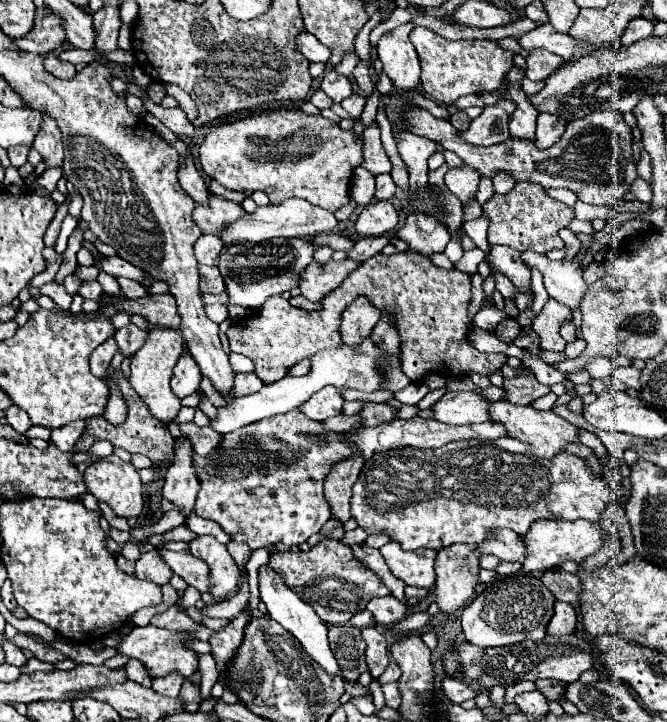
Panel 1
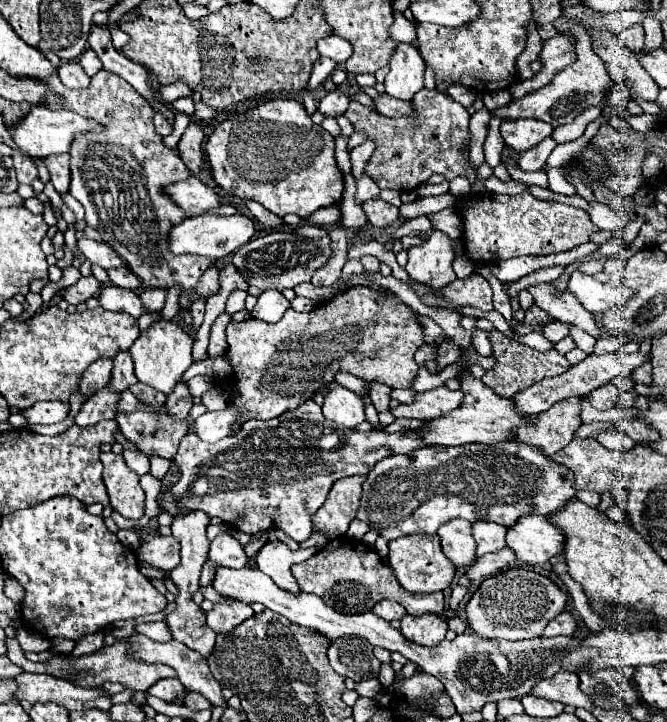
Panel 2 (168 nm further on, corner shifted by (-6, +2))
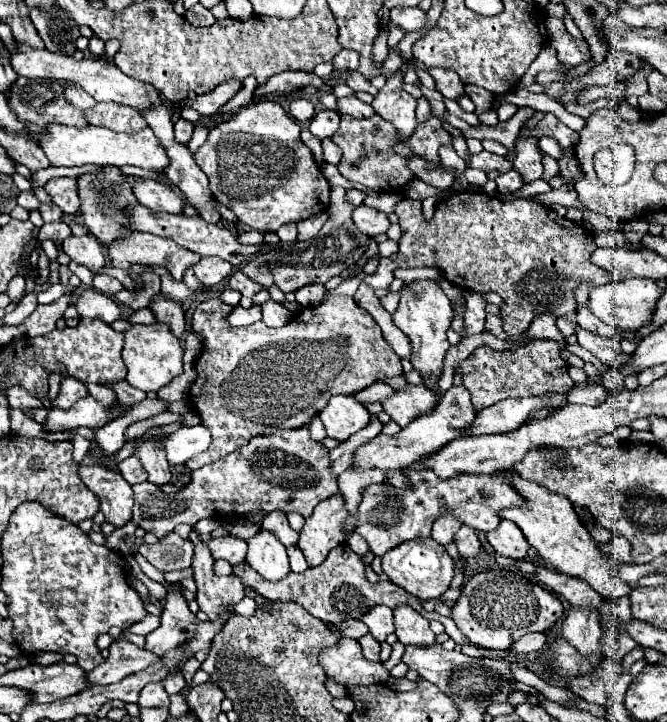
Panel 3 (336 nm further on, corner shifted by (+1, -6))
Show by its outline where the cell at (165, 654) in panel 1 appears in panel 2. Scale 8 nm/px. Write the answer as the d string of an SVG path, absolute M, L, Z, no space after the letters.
M7 640L7 656L13 664L17 664L23 672L39 672L39 674L51 674L51 676L57 676L57 678L63 678L63 680L71 680L75 682L75 686L103 686L105 682L117 682L117 684L123 684L125 688L133 690L133 692L145 692L149 686L153 686L157 680L161 678L175 678L175 670L169 670L169 666L163 666L163 664L143 664L143 662L137 662L137 660L131 660L127 656L127 646L125 646L125 640L117 640L113 646L105 646L93 654L85 654L85 656L61 656L61 654L55 654L51 660L47 662L41 662L41 664L33 664L25 658L23 650L19 648L19 642L17 640Z

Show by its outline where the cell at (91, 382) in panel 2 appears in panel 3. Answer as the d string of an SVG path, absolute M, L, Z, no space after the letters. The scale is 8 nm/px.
M62 378L62 388L58 398L54 400L54 406L58 408L70 408L74 406L80 398L86 398L90 392L82 380L76 378Z

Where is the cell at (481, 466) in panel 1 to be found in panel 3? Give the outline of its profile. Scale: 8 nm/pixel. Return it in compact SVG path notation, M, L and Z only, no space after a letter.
M430 468L404 470L408 486L392 486L388 482L370 484L362 490L362 500L358 504L358 522L356 534L360 534L370 550L378 556L386 554L390 548L412 540L412 538L426 538L430 536L432 524L440 518L442 510L458 518L462 524L490 532L496 530L500 524L500 512L512 506L526 506L522 494L510 484L508 474L456 474L454 478L442 480Z

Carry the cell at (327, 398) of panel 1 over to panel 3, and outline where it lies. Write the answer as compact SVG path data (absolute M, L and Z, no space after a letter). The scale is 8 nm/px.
M332 396L326 408L320 412L326 434L340 442L348 440L354 432L368 424L370 412L358 404L352 396Z

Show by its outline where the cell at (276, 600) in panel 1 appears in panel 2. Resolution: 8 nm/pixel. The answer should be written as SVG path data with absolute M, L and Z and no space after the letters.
M269 540L259 552L257 552L257 568L267 574L279 588L289 592L299 592L299 586L295 578L291 576L291 566L307 560L313 556L317 548L299 548L297 552L289 550L279 540Z

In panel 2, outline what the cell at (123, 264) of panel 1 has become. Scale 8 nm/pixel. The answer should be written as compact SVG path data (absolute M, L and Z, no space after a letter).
M83 236L83 238L77 240L77 250L85 256L85 260L89 260L91 264L97 264L105 270L121 266L121 258L105 242L97 242L97 240L91 240L91 238Z

